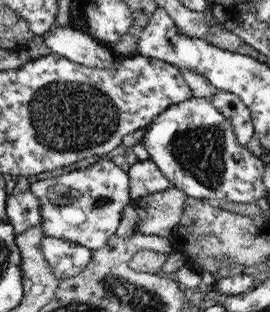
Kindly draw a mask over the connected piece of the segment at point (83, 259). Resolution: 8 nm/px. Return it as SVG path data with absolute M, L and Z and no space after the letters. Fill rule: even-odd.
M43 237L40 249L59 280L84 271L92 256L88 248L54 237Z

